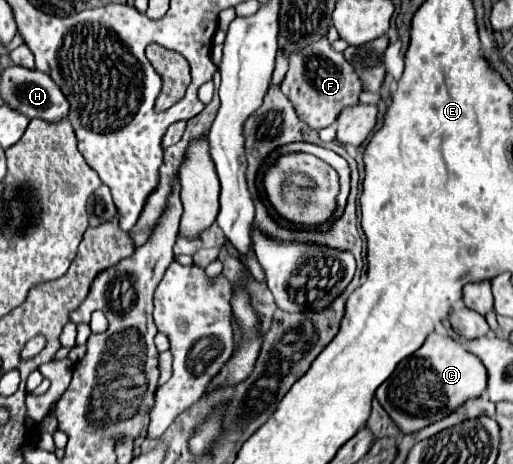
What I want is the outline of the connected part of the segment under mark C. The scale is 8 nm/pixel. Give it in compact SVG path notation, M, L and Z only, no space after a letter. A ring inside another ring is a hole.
M430 333L424 345L412 357L400 361L392 377L380 385L376 399L404 433L414 433L432 421L440 421L440 417L446 417L464 401L480 397L484 389L486 367L452 337Z

